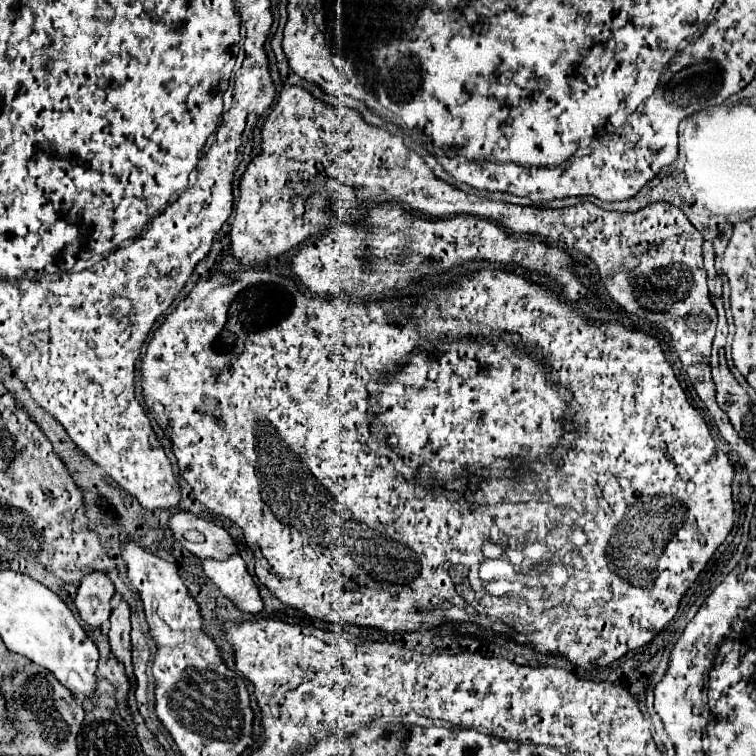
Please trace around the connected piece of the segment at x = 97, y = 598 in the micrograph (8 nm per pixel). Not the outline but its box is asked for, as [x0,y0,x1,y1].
[75,571,115,627]

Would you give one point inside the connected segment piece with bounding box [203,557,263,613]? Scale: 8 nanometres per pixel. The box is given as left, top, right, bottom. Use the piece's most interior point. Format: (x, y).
(231, 577)

